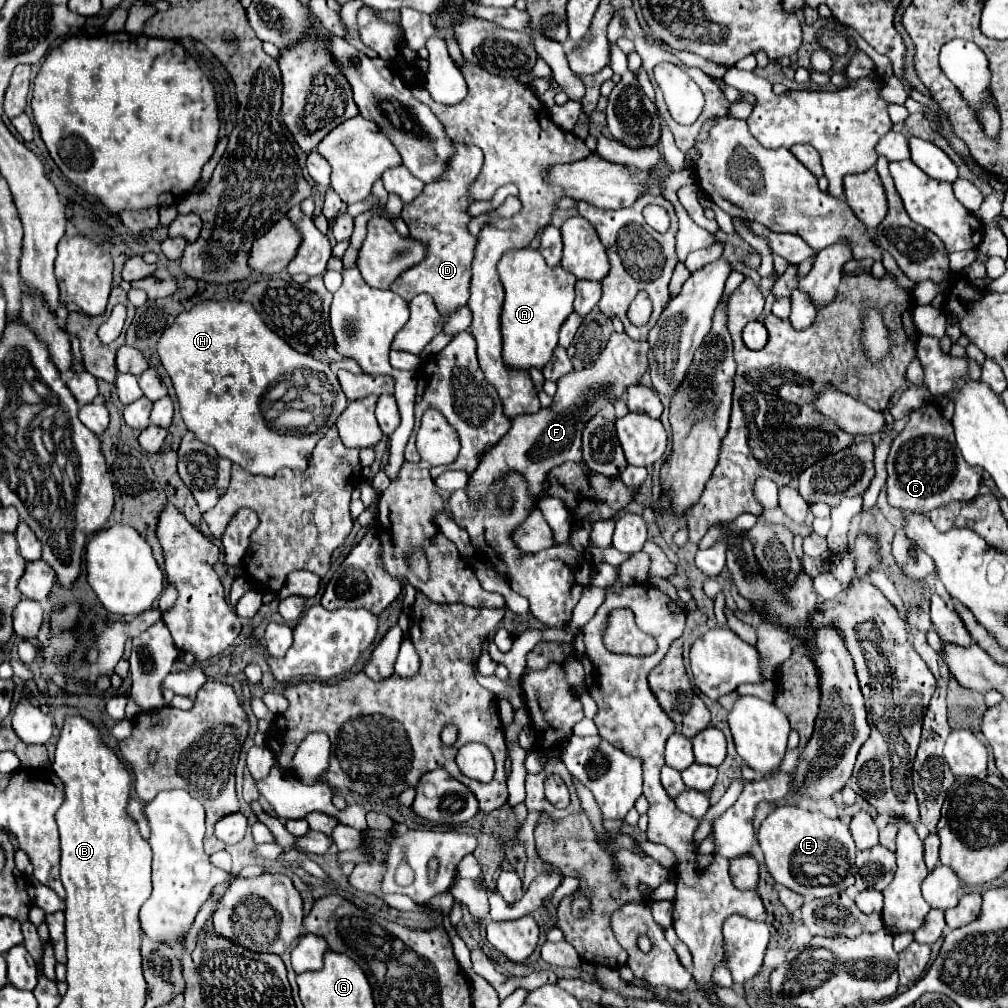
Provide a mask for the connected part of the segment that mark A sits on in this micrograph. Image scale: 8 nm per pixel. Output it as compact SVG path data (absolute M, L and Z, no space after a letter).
M536 249L506 251L498 263L498 273L506 291L502 307L502 357L510 367L542 369L558 345L558 329L572 313L576 277L560 265L548 267Z

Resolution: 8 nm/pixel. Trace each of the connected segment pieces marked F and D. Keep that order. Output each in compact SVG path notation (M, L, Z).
M614 333L608 341L608 347L596 361L596 365L572 371L556 381L558 391L552 397L552 405L546 409L540 409L534 415L520 415L512 419L510 431L492 447L490 453L482 457L476 471L470 475L468 481L468 497L472 499L472 505L478 507L492 487L494 481L506 479L508 473L520 471L524 479L528 479L532 491L532 497L538 499L542 493L544 477L552 467L558 467L560 463L580 463L582 461L582 429L586 421L596 415L606 403L612 403L614 399L620 399L626 391L626 387L640 381L644 371L648 369L648 343L634 341L626 333Z
M456 143L456 155L452 155L452 163L448 163L448 171L444 171L446 179L438 179L436 183L428 183L420 197L412 203L406 203L402 209L402 217L410 229L410 235L428 243L428 255L422 263L404 271L390 289L406 301L415 295L428 293L434 299L436 309L448 317L456 309L468 303L470 295L470 263L476 247L476 237L468 233L468 215L466 207L472 203L468 197L468 185L476 179L482 169L482 151L474 145Z

